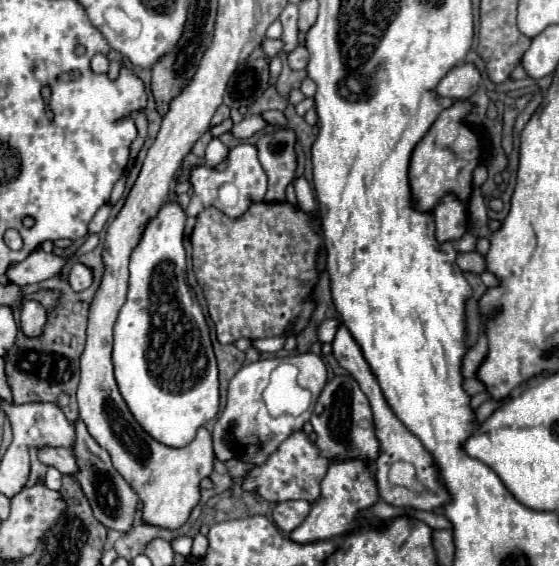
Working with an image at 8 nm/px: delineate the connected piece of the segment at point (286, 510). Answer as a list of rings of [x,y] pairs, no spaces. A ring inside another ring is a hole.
[[[291,500],[291,502],[281,502],[273,510],[273,522],[283,530],[291,532],[295,530],[309,514],[311,504],[307,500]]]

